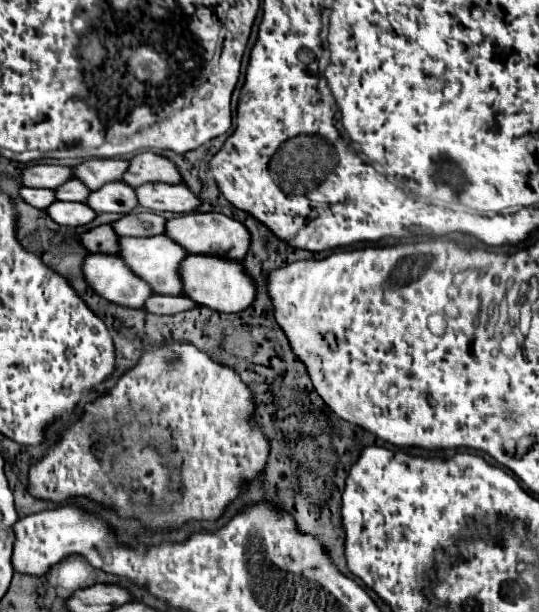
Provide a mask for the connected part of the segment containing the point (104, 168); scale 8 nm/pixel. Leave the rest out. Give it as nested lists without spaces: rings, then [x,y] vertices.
[[[87,159],[73,167],[73,177],[79,179],[87,189],[95,191],[107,181],[117,181],[127,169],[125,159]]]

